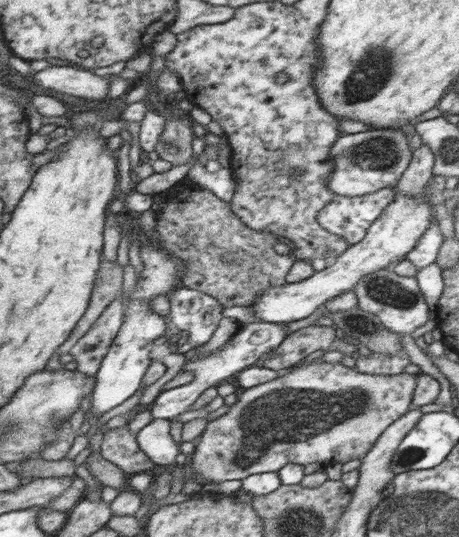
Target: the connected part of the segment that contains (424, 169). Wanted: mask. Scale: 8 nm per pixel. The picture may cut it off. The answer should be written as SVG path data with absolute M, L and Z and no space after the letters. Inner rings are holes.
M423 144L414 153L411 164L403 170L402 177L399 178L396 191L403 195L416 196L425 191L425 185L432 175L433 155L429 147Z

